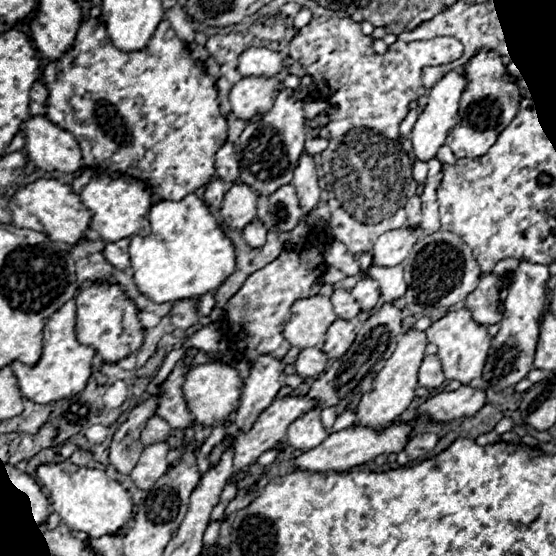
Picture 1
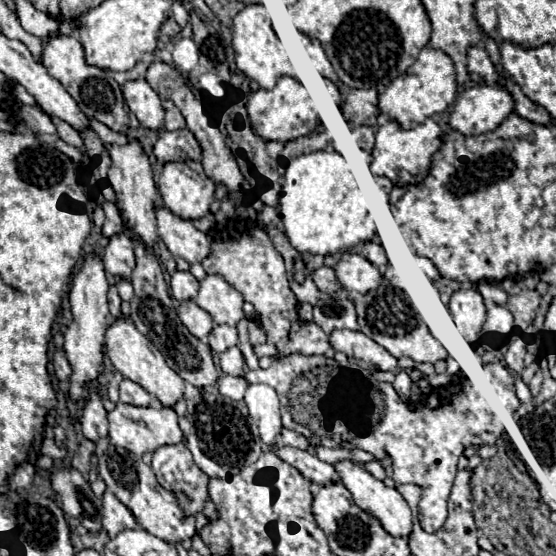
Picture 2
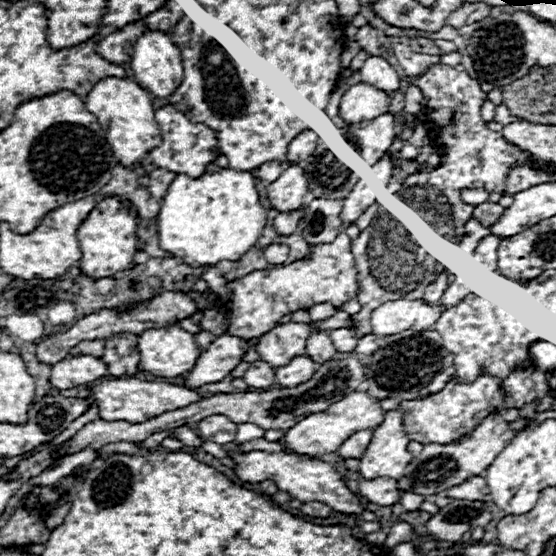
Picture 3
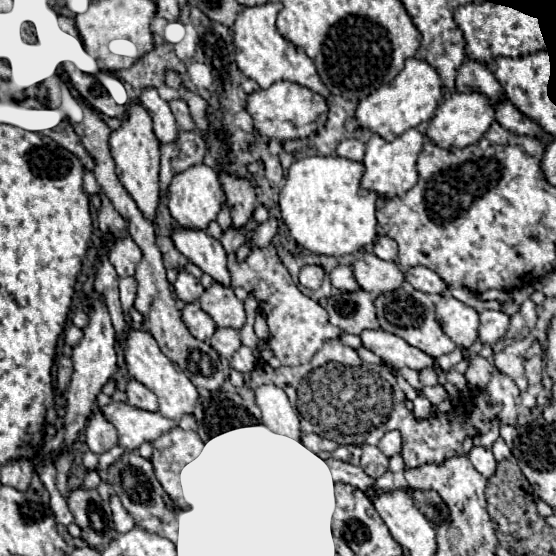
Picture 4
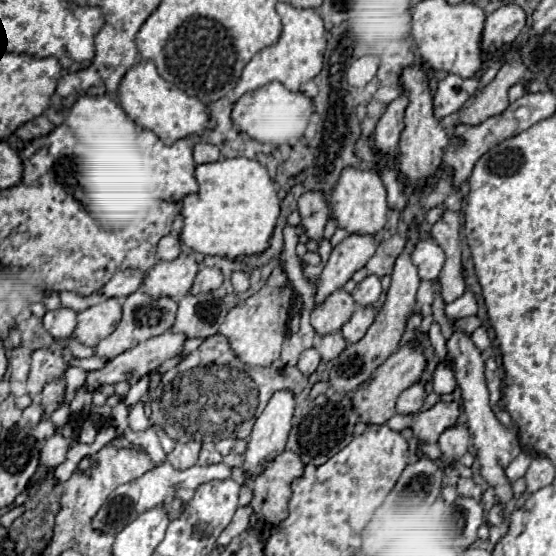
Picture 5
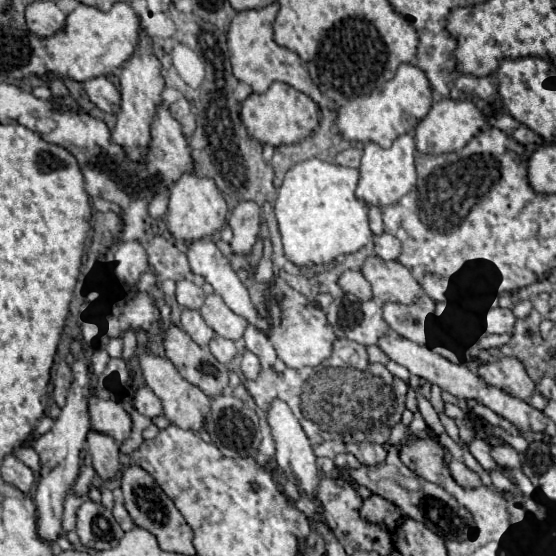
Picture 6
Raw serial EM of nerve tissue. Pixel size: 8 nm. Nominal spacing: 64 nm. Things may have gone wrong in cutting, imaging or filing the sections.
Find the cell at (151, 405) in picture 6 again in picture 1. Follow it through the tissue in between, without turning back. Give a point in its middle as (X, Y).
(430, 373)

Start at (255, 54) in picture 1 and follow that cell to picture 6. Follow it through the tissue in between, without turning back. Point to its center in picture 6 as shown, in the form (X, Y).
(498, 321)

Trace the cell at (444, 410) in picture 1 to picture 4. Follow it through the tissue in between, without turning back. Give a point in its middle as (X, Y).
(101, 436)

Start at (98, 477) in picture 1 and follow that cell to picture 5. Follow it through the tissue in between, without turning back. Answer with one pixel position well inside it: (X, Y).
(449, 38)

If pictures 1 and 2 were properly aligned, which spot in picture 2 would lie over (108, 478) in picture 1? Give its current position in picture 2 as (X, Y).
(144, 53)

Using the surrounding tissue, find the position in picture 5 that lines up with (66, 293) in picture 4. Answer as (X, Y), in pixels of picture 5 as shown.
(489, 293)

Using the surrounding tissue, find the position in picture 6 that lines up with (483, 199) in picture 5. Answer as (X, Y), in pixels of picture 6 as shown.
(72, 199)

